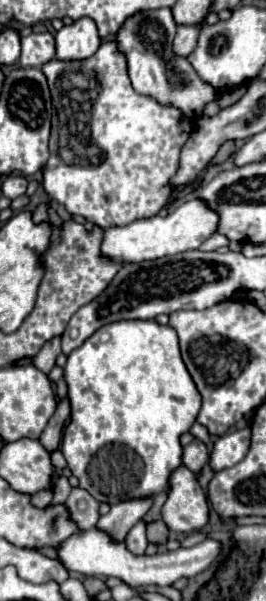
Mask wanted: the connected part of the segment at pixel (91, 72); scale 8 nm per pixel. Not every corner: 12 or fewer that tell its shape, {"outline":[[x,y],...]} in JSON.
{"outline":[[118,40],[52,58],[48,196],[156,216],[194,130],[134,92]]}

